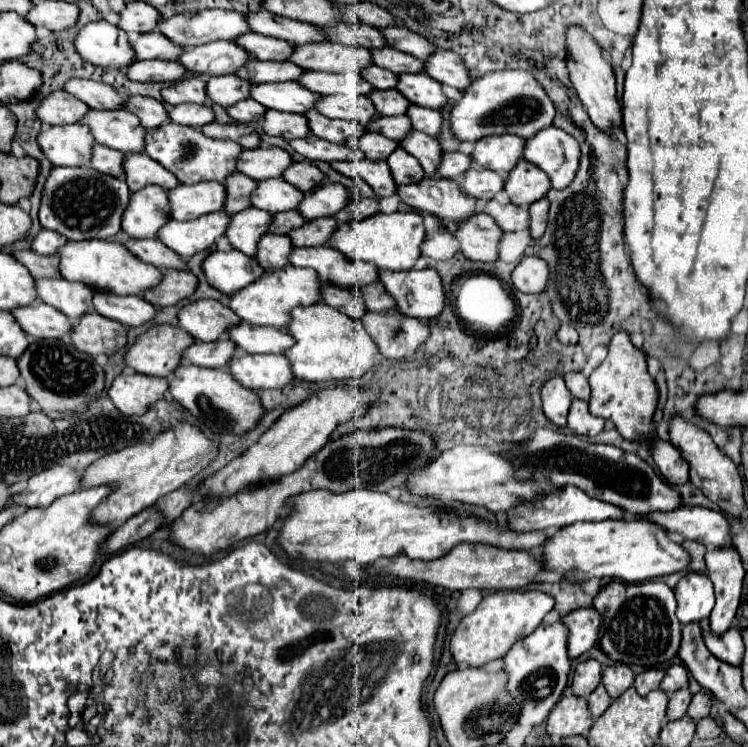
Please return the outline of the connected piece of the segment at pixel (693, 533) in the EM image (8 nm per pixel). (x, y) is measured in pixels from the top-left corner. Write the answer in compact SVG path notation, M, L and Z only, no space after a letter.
M682 505L666 513L648 513L646 519L660 525L666 531L680 533L684 539L698 541L706 547L732 545L728 539L730 525L720 511Z

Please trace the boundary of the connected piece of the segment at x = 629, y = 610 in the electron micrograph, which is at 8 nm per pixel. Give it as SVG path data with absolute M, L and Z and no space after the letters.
M610 581L604 585L592 601L592 607L600 613L600 649L618 663L654 667L678 653L680 647L680 621L676 617L674 591L662 581L624 583Z

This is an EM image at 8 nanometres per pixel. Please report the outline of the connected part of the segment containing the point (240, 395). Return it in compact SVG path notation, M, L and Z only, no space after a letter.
M184 363L176 369L174 375L170 375L170 393L198 421L208 421L208 431L212 431L214 435L244 435L252 431L264 415L258 393L234 381L228 369L206 369Z

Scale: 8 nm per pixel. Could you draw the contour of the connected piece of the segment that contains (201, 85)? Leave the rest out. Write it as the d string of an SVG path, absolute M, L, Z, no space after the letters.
M194 75L184 81L174 83L168 89L162 89L162 97L170 105L180 105L180 103L204 103L212 105L210 97L206 97L206 77L204 75Z

